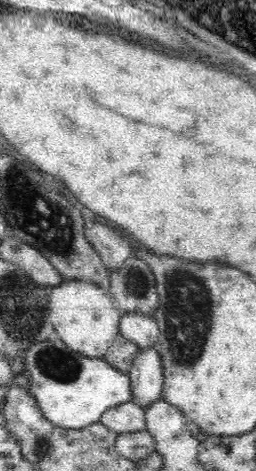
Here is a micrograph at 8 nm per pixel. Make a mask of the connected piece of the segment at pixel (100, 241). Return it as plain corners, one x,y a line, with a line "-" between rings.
86,219
85,236
92,248
100,255
104,267
110,272
120,269
134,249
131,248
129,239
117,233
108,225

